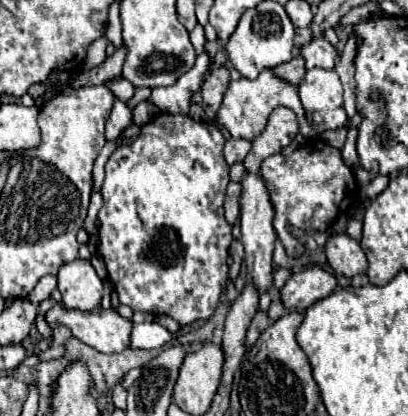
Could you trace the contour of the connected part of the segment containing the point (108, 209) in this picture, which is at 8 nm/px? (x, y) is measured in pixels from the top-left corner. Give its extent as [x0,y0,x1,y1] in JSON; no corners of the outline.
[99,113,231,325]

